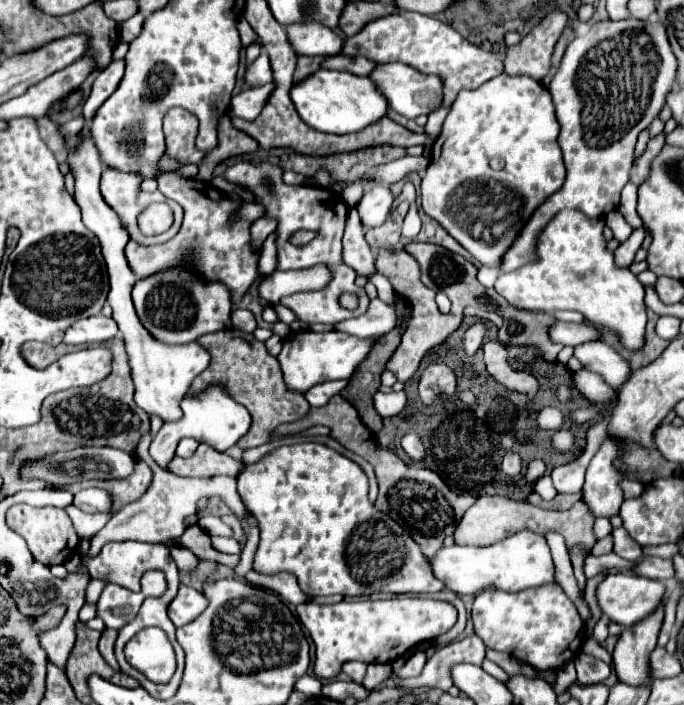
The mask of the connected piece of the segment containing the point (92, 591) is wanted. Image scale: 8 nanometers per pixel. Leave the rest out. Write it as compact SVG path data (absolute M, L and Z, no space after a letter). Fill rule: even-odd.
M91 579L89 587L87 587L87 597L85 599L89 603L97 603L97 599L99 599L101 591L105 589L105 585L107 585L107 581L103 581L103 579Z

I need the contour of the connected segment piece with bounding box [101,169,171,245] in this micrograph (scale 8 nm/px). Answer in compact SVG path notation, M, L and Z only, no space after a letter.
M103 169L103 175L101 175L101 195L107 201L107 205L127 225L129 235L137 243L141 243L141 245L165 243L167 239L171 239L171 237L167 237L167 231L161 233L161 235L155 235L155 237L147 237L137 227L137 217L153 201L167 201L167 199L159 191L143 193L143 191L139 191L139 185L141 185L141 177L137 177L137 175L119 173L117 169Z

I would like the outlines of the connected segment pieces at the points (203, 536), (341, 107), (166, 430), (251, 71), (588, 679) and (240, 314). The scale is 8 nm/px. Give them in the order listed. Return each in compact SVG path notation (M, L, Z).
M189 525L185 529L185 533L177 539L171 541L173 545L181 545L185 549L189 549L191 553L195 553L199 559L207 559L207 561L215 561L221 565L227 565L227 567L237 567L239 563L240 555L223 555L219 551L213 549L211 545L211 537L207 535L205 529L201 529L199 525Z
M321 69L303 83L291 87L291 99L297 107L301 119L317 131L325 133L357 133L369 123L377 123L377 119L389 113L389 103L377 89L377 85L369 77L359 77L353 73L341 71L327 71Z
M209 385L205 391L197 391L191 395L185 395L185 399L181 399L181 411L183 417L179 421L173 423L165 423L159 433L155 435L155 439L151 441L151 457L155 459L155 463L163 469L167 469L167 463L175 456L175 447L183 437L193 437L199 443L207 443L213 445L215 449L223 449L227 451L229 447L233 447L251 427L251 415L249 411L237 403L231 393L227 391L225 385Z
M263 49L261 55L247 67L247 71L245 71L245 83L249 87L261 87L261 85L269 83L269 79L273 81L273 69L271 69L271 63L269 63L269 55Z
M579 653L575 659L575 667L577 667L577 681L581 685L593 685L593 683L601 683L609 677L611 666L593 657L587 653Z
M235 309L231 313L231 319L233 319L233 327L239 329L239 331L245 331L245 333L253 333L257 329L257 323L255 323L255 317L251 311L247 309Z

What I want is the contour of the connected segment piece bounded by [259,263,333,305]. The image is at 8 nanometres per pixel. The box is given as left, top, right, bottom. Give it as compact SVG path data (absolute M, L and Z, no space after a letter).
M325 263L313 265L309 269L275 271L259 283L259 293L269 305L279 305L279 301L287 295L325 289L331 283L331 279L333 273Z

